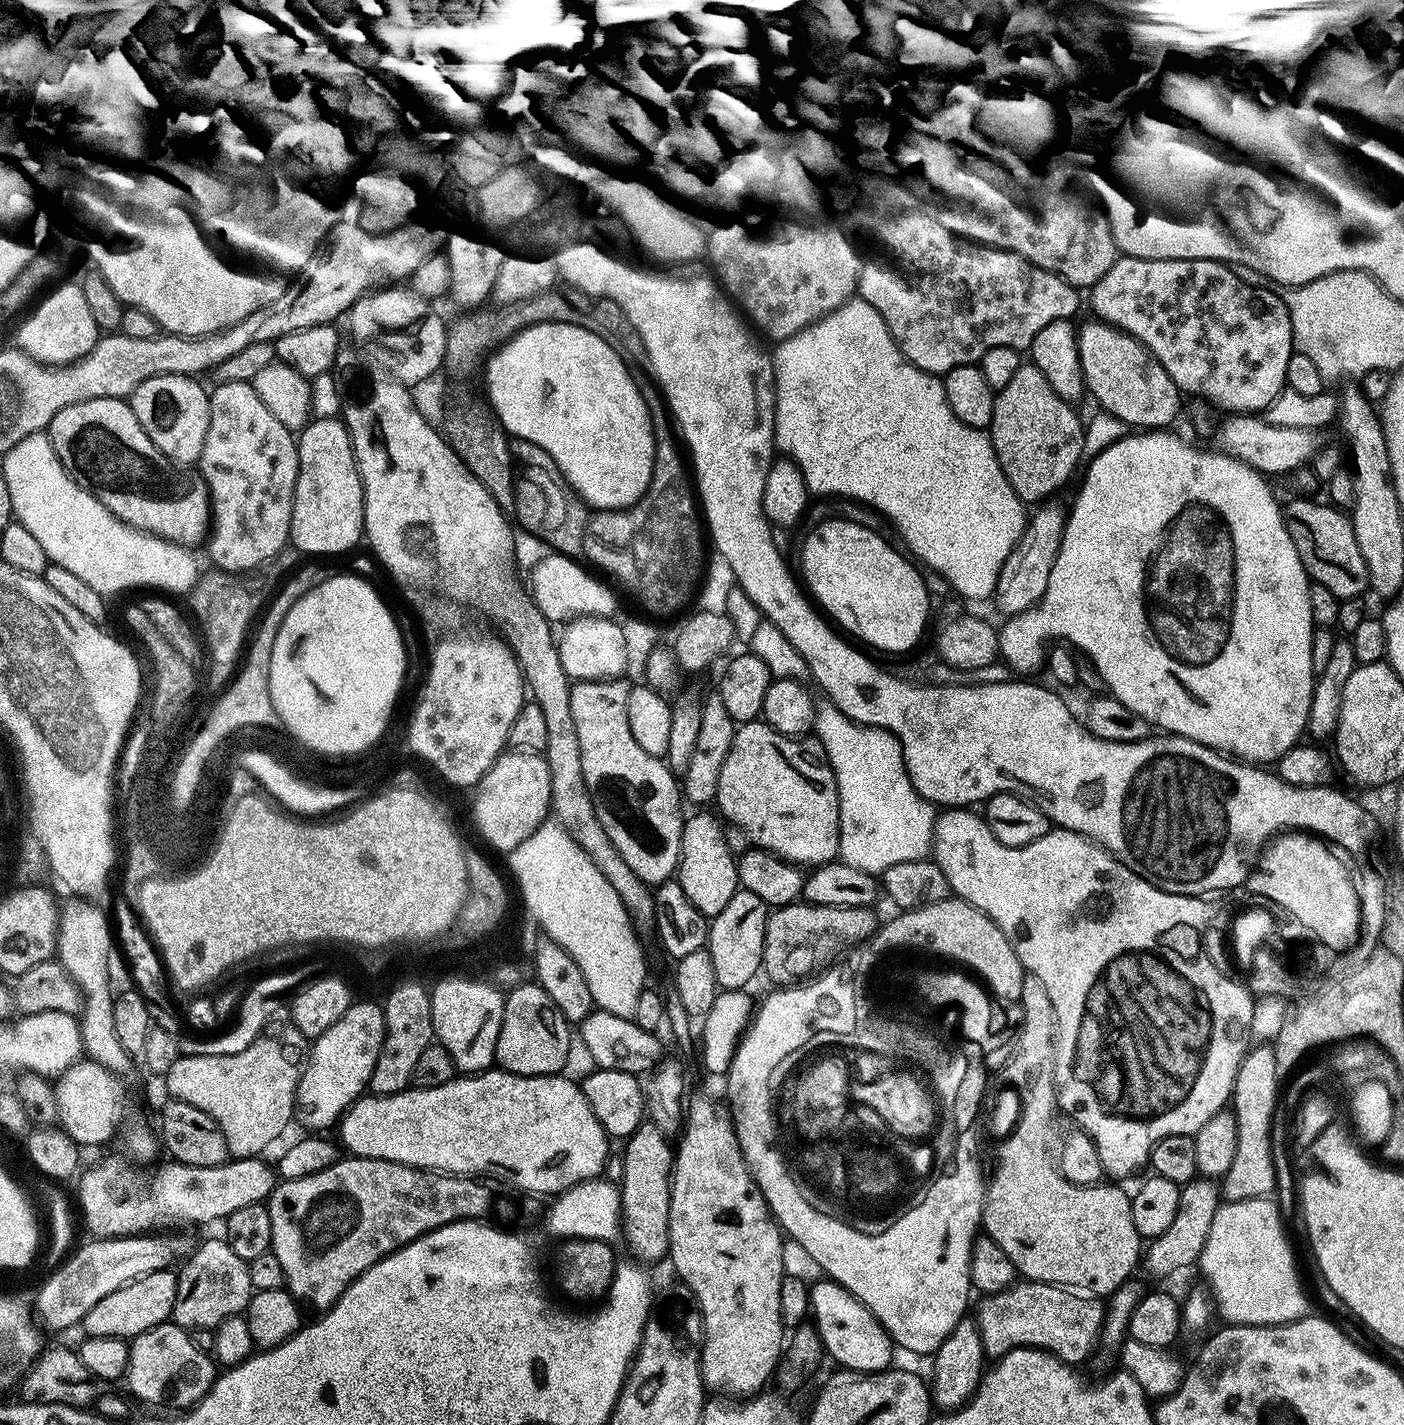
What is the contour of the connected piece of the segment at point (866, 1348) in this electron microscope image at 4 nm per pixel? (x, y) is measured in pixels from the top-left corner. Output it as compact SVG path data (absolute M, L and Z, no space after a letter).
M827 1278L810 1288L810 1308L816 1312L814 1327L820 1335L823 1351L837 1360L841 1369L861 1374L883 1372L892 1360L894 1345L891 1336L874 1318L874 1314L854 1294Z

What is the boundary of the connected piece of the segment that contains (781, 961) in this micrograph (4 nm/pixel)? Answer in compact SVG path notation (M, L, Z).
M805 902L773 907L765 924L763 975L768 975L776 984L795 985L797 980L811 975L810 972L822 960L835 952L851 944L863 945L878 928L878 921L872 912L871 907L830 907Z

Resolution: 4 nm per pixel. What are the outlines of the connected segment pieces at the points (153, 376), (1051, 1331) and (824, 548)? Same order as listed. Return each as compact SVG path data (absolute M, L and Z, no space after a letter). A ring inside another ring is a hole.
M149 368L141 375L126 397L129 410L134 414L138 426L146 430L154 446L173 465L195 465L202 454L202 418L204 417L203 387L195 384L178 368Z
M1017 1282L1004 1292L983 1297L974 1319L989 1357L999 1358L1015 1348L1038 1348L1057 1356L1069 1366L1080 1363L1092 1352L1104 1330L1105 1301L1039 1282Z
M843 518L828 520L817 532L805 538L804 549L800 552L800 564L804 567L803 583L811 599L833 621L836 619L835 623L849 637L857 636L852 638L865 640L869 649L881 648L884 652L908 652L919 642L924 632L924 623L928 620L928 584L916 573L917 565L905 553L891 548L879 532L872 532L866 526L858 526Z

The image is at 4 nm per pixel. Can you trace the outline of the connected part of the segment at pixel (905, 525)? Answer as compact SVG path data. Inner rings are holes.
M845 291L843 296L844 308L838 309L837 312L830 313L829 316L825 318L824 329L817 334L816 340L788 340L789 338L777 338L767 345L766 363L768 366L768 383L772 393L772 430L775 436L775 447L779 449L779 451L781 448L781 450L784 451L781 453L800 468L809 493L816 495L817 492L820 496L840 496L839 498L855 500L861 504L867 504L875 508L881 516L887 516L888 519L891 520L892 525L902 534L902 538L906 538L908 552L911 553L921 565L923 565L922 563L929 564L929 566L933 568L931 571L944 579L945 585L947 585L951 591L953 588L954 591L961 592L962 595L969 596L972 600L980 600L983 596L991 597L996 591L996 579L998 578L998 574L1002 570L1002 566L1006 562L1010 550L1020 541L1020 536L1024 533L1024 525L1026 523L1026 505L1023 500L1018 498L1018 494L1014 494L1010 482L1006 482L1006 474L1002 474L1002 466L998 466L998 458L994 454L994 446L992 445L992 433L988 428L975 428L974 426L966 426L962 422L958 422L958 418L954 418L954 414L950 414L950 406L946 406L946 398L944 397L942 386L940 385L941 373L935 369L928 368L924 364L919 364L916 360L909 360L903 351L897 348L896 343L886 334L884 325L880 323L880 319L876 314L870 310L870 306L863 304L861 300L850 291Z

